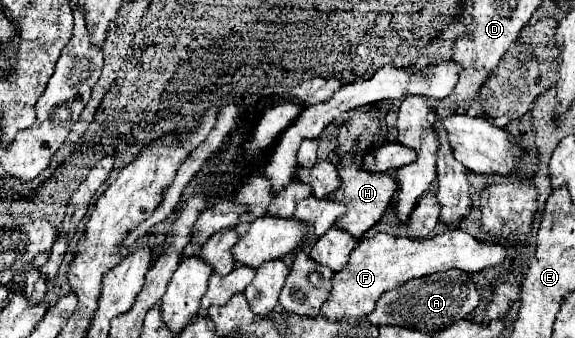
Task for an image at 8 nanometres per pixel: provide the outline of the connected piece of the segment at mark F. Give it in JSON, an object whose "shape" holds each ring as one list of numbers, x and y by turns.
{"shape":[[447,229,433,239,411,241,407,237,391,237,387,233,375,233,355,247,345,269,333,275,333,291,329,301,323,305,321,315,327,319,343,317,363,317,375,309,377,299,387,293,387,289,397,289,399,285,419,279,431,273,441,273,447,269,461,269,467,273,477,273,485,267,503,263,507,251,503,245,489,245,473,239,461,229]]}

